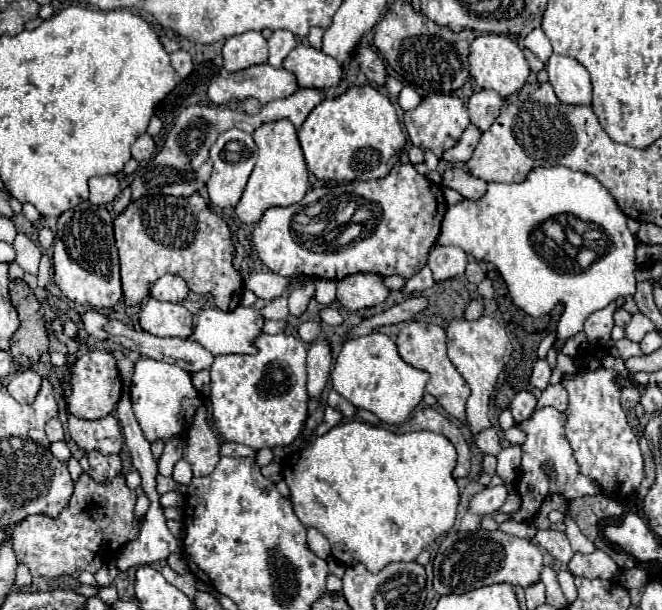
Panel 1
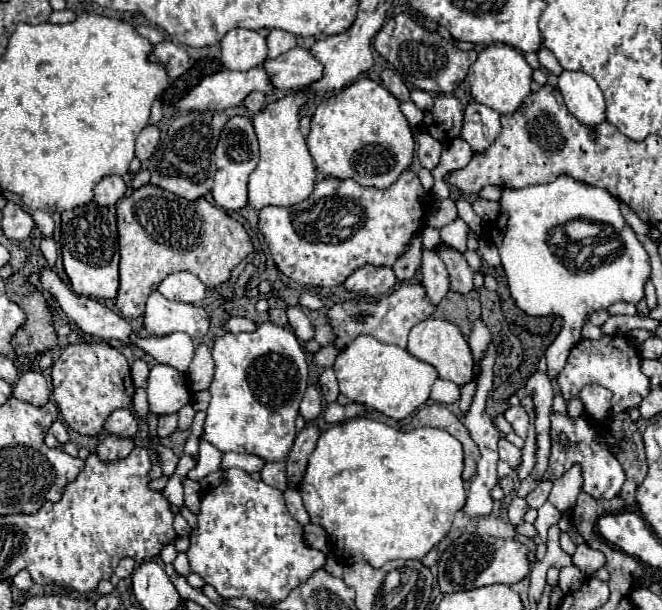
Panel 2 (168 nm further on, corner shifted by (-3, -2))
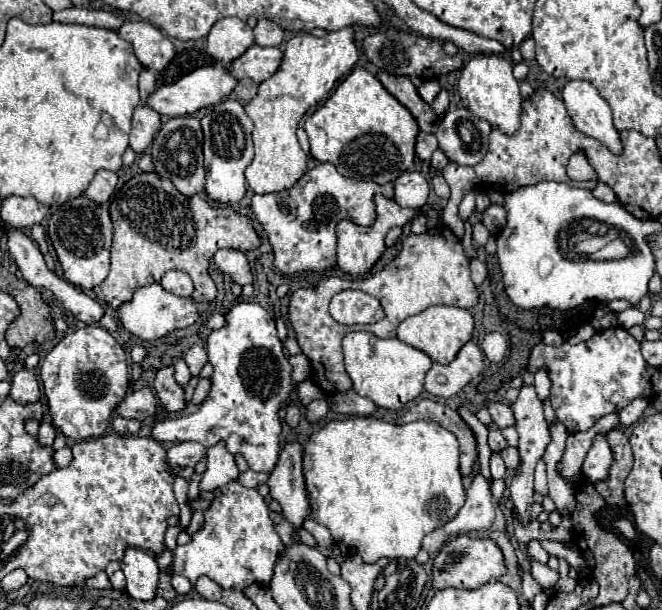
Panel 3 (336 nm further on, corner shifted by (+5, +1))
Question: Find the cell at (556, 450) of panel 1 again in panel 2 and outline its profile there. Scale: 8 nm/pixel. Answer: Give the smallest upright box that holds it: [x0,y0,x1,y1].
[545,413,625,499]

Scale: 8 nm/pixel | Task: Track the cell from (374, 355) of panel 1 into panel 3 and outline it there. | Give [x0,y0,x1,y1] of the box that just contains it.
[343,332,431,410]

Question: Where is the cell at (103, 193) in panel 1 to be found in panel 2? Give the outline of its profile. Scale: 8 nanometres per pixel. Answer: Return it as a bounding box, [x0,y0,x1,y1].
[95,175,127,207]

